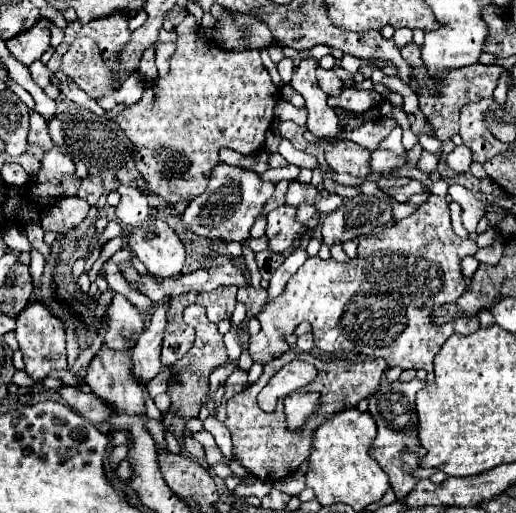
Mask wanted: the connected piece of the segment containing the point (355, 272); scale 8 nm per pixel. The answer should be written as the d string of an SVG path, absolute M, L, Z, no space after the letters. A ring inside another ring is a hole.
M430 196L428 202L418 206L418 210L412 216L398 220L394 226L384 228L376 236L362 238L358 242L356 260L337 262L322 260L318 255L309 257L306 264L288 280L284 292L260 312L258 320L262 324L262 330L250 338L248 352L254 362L266 366L270 360L290 350L286 336L292 334L302 320L306 320L312 324L316 348L324 352L340 352L340 350L358 352L372 358L384 358L388 366L432 372L434 356L452 334L468 336L478 330L478 320L452 320L450 324L442 326L430 324L430 308L434 304L454 302L464 294L466 284L460 272L460 262L466 256L474 256L476 250L478 250L476 242L462 240L460 236L454 234L450 224L448 202L440 196Z

